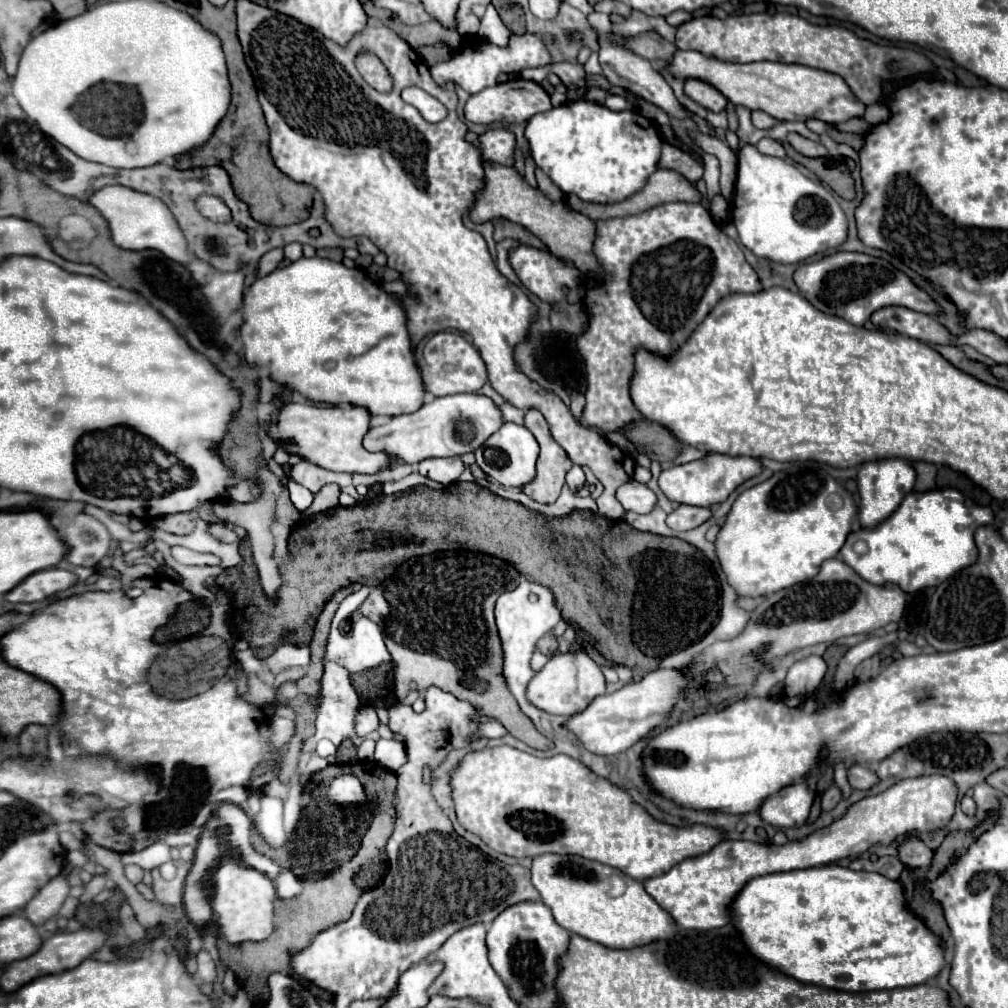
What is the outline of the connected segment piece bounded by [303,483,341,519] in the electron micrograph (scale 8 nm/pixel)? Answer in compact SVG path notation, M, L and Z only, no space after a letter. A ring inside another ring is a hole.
M329 483L325 485L313 499L313 505L303 513L303 519L309 519L309 515L317 515L321 511L327 511L331 507L337 507L339 505L339 493L341 493L341 487L337 483Z

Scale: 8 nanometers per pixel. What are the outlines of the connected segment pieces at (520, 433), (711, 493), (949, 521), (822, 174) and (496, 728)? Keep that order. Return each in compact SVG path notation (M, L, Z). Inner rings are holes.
M503 423L499 427L499 431L495 431L485 441L485 447L495 449L495 465L489 465L485 461L483 447L479 447L475 451L475 461L483 469L485 475L489 475L491 479L495 479L497 483L501 483L505 487L523 487L525 483L529 483L529 479L533 479L533 471L535 471L535 461L537 461L537 455L539 455L539 447L537 447L537 441L533 437L533 433L527 431L525 427L515 425L515 423Z
M707 453L703 459L689 461L683 465L671 465L661 471L657 483L669 501L677 501L693 507L713 507L723 503L741 483L759 475L763 465L755 457L729 457L719 453Z
M933 489L923 493L907 493L899 509L871 529L851 533L849 541L839 551L839 557L865 581L873 585L893 583L905 593L917 593L927 587L937 587L953 573L977 561L973 533L981 525L993 525L995 515L989 507L967 505L957 489ZM855 539L869 543L865 555L853 551Z
M787 145L785 149L789 151L789 157L793 157L797 163L807 165L825 185L829 185L837 195L841 195L843 199L855 199L855 191L853 191L853 179L851 173L845 165L825 165L825 159L807 159L803 155L797 155L795 151L791 151Z
M489 719L489 721L479 723L475 735L469 739L491 739L491 737L503 737L503 735L507 735L507 729L499 721Z

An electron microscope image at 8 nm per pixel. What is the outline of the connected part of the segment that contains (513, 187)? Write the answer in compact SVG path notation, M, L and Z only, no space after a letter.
M483 161L483 187L475 193L475 203L469 209L469 217L473 223L481 225L487 223L491 219L507 219L511 223L521 225L523 229L527 229L529 233L533 233L535 237L539 237L553 255L569 259L581 273L591 275L591 277L603 277L601 269L597 269L597 261L595 255L591 251L593 245L593 227L595 223L577 213L567 209L567 225L565 225L565 205L563 203L551 203L539 189L535 189L535 201L533 201L533 187L529 187L513 167L503 167L491 161Z

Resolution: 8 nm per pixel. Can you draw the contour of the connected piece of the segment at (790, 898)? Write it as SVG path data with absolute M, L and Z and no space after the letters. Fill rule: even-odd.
M819 865L819 867L809 867L809 869L795 869L795 871L785 871L785 873L771 873L771 875L761 875L745 883L745 887L735 895L735 899L729 905L729 917L731 925L741 933L741 941L747 947L747 951L769 965L775 971L781 971L805 985L817 985L823 989L837 989L837 991L877 991L877 989L897 989L897 987L913 987L921 985L927 979L935 977L941 967L943 967L943 949L941 941L913 915L905 909L905 899L903 899L903 885L899 881L891 881L879 873L865 873L865 871L851 871L841 865Z

